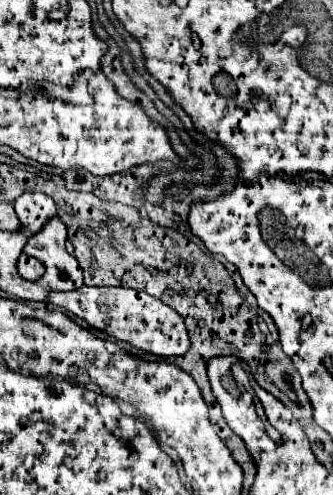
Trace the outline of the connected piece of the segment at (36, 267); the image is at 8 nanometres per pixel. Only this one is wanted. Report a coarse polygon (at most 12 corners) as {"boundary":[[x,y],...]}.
{"boundary":[[21,253],[17,269],[27,281],[37,281],[45,267]]}

